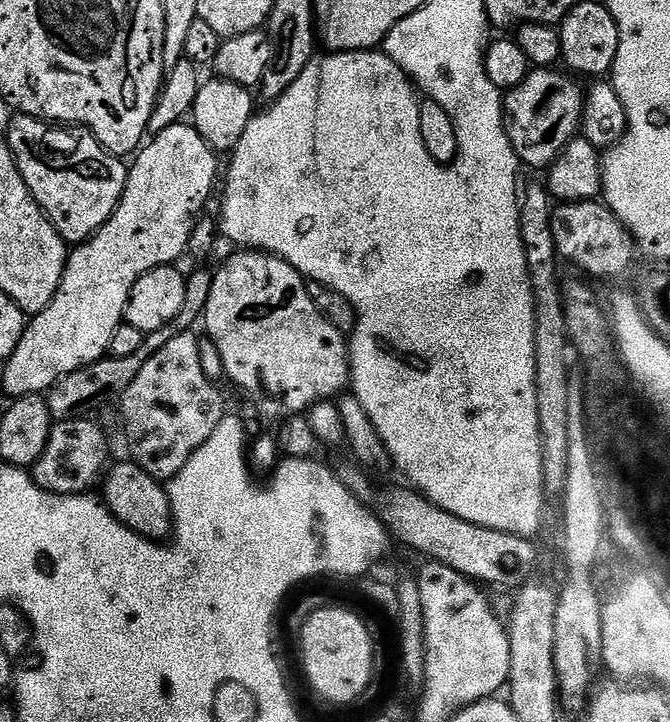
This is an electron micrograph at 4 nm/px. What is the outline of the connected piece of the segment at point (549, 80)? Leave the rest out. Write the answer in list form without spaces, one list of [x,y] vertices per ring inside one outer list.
[[[534,68],[504,96],[504,125],[517,159],[532,168],[547,169],[560,156],[561,151],[579,133],[581,114],[584,112],[585,93],[583,87],[571,75],[556,72],[555,69]]]

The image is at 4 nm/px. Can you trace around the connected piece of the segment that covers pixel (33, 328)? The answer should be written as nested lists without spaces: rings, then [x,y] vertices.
[[[188,122],[166,126],[166,130],[155,133],[135,153],[128,169],[124,193],[114,214],[92,237],[71,249],[50,306],[27,321],[14,354],[3,365],[4,392],[8,398],[47,393],[66,374],[74,374],[74,370],[108,356],[110,338],[114,338],[114,330],[124,323],[124,311],[134,282],[150,270],[175,265],[176,259],[187,253],[190,234],[200,217],[205,215],[207,208],[204,207],[216,184],[216,159],[217,153]]]

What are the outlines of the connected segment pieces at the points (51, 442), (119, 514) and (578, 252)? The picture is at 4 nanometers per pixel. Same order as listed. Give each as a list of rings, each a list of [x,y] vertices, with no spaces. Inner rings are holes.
[[[81,418],[79,420],[58,420],[53,423],[50,430],[50,438],[46,442],[46,450],[42,450],[42,458],[32,465],[30,475],[32,483],[42,490],[53,492],[59,496],[83,496],[91,493],[92,487],[101,483],[106,469],[109,467],[108,460],[108,436],[95,424],[95,419]]]
[[[135,462],[127,463],[113,463],[107,469],[102,480],[104,507],[115,516],[118,522],[125,524],[131,532],[137,532],[139,536],[144,536],[147,540],[167,541],[174,532],[172,507],[167,487],[150,474],[146,474],[146,470],[139,468]]]
[[[583,200],[577,204],[561,203],[552,214],[552,229],[554,230],[554,242],[556,251],[561,261],[569,260],[577,264],[584,272],[597,276],[600,280],[612,280],[620,276],[632,264],[632,259],[638,256],[635,240],[628,234],[628,229],[615,214],[610,211],[607,204],[596,200]]]

